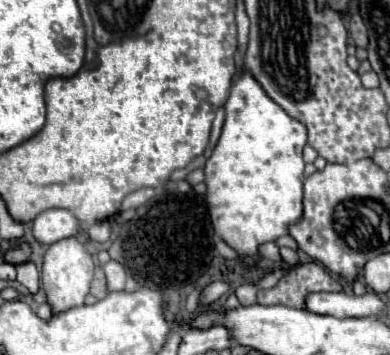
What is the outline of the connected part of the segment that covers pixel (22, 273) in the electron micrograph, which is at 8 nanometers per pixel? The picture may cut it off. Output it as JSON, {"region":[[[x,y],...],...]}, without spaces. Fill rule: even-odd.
{"region":[[[27,261],[23,265],[17,265],[17,281],[23,283],[31,293],[37,293],[39,289],[39,271],[35,263]]]}

